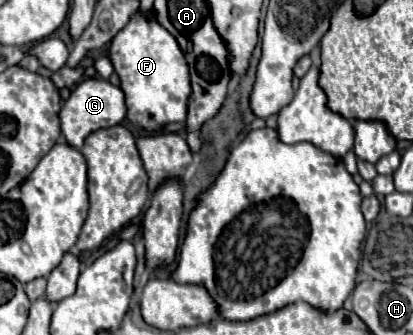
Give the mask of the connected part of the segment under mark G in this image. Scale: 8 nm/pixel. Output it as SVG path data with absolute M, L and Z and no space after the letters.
M84 79L74 87L70 99L64 101L60 109L62 137L68 145L80 149L84 139L92 131L98 131L102 127L114 127L124 119L124 115L126 115L126 105L124 105L124 93L120 87L114 87L102 79Z

